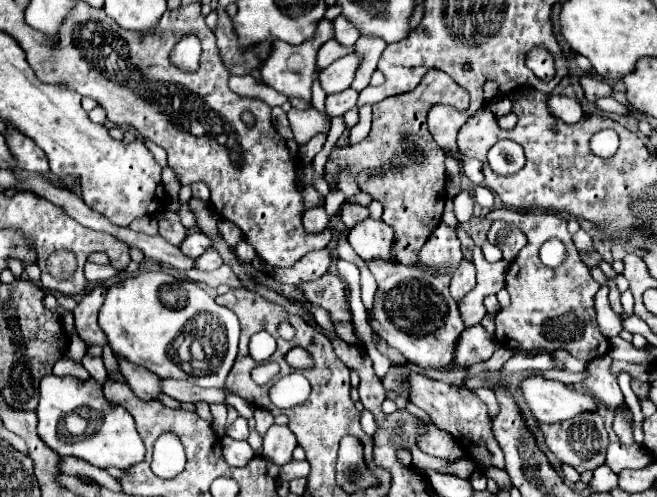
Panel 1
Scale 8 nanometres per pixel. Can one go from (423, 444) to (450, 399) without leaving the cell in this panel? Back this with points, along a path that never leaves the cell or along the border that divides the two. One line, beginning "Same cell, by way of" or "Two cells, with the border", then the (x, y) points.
Two cells, with the border (432, 421), (438, 428), (444, 429), (446, 432), (449, 432), (454, 438), (456, 438), (456, 440), (461, 444), (462, 452)

